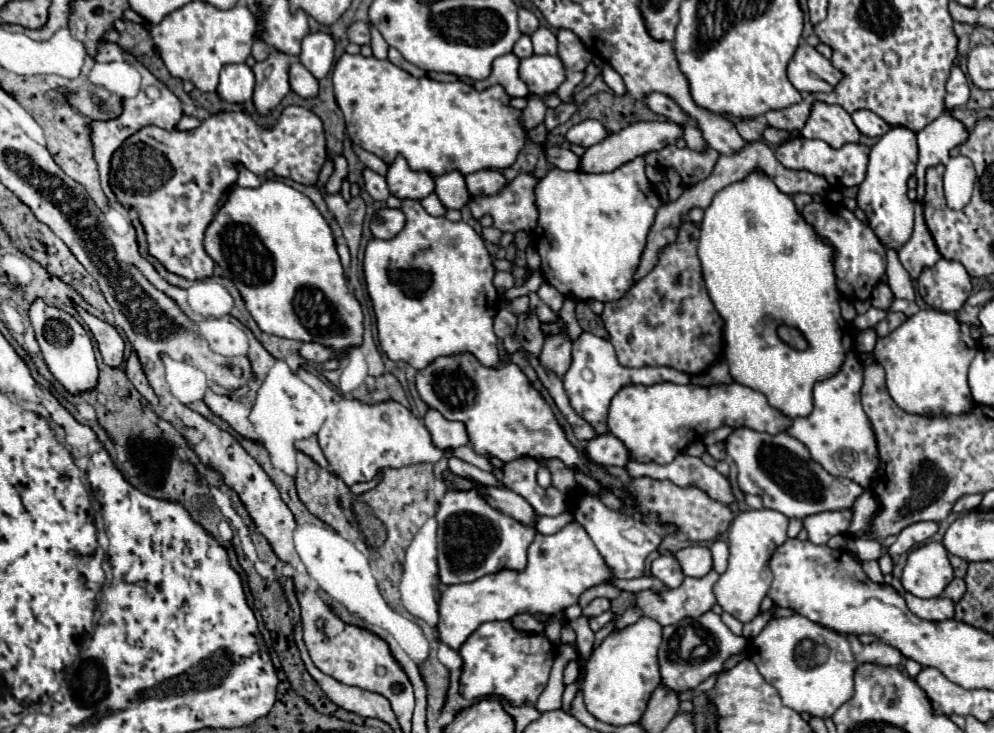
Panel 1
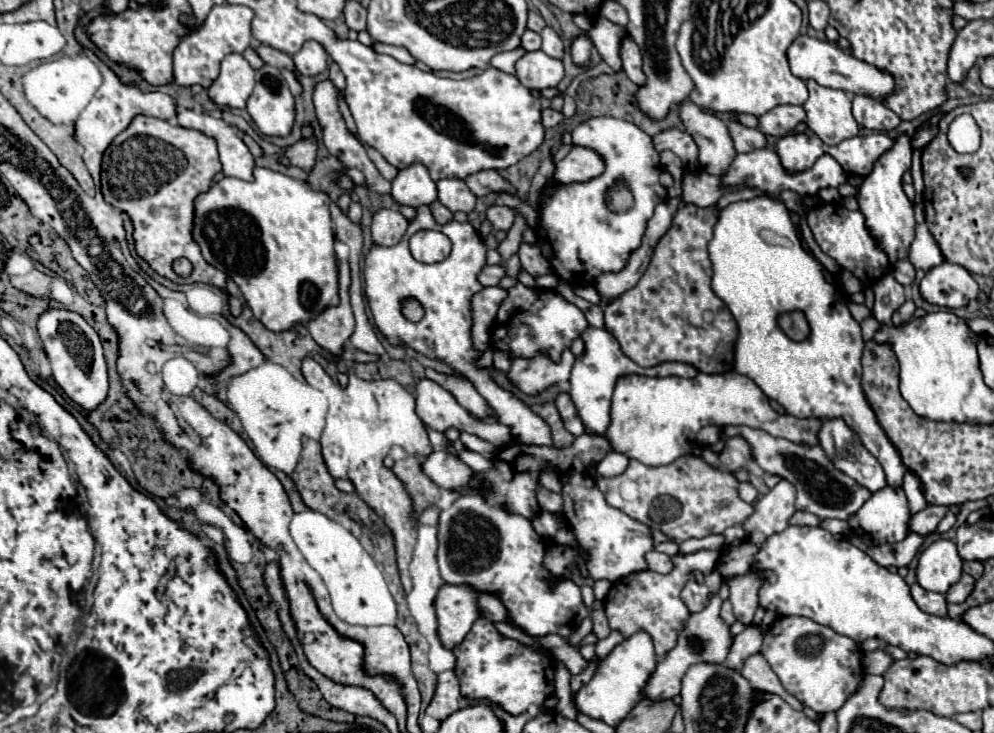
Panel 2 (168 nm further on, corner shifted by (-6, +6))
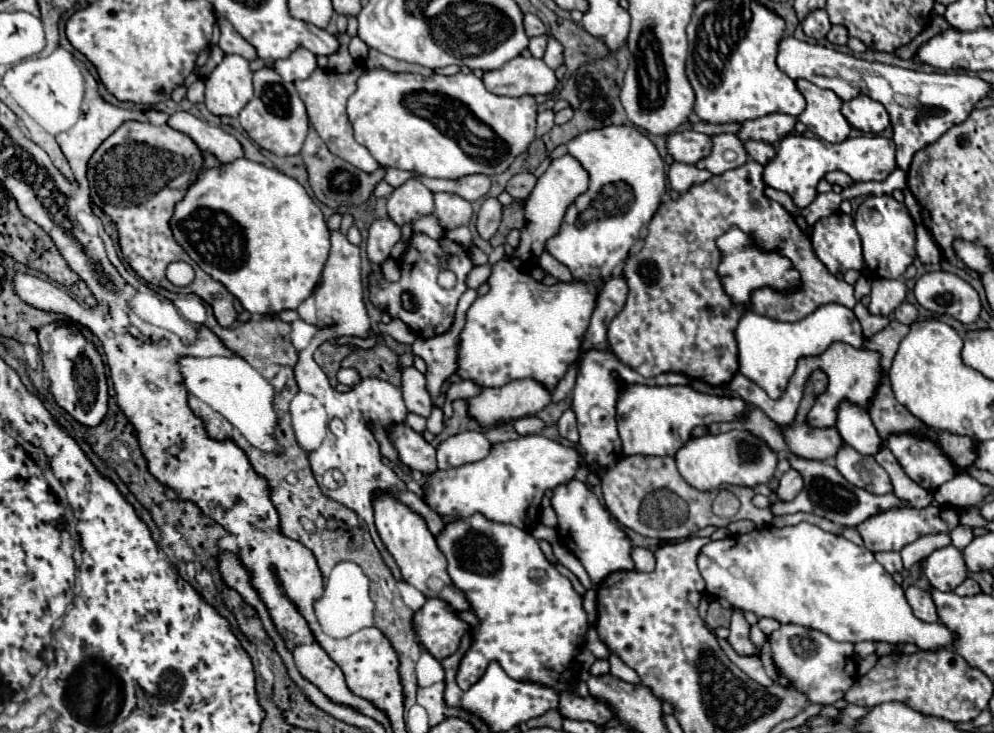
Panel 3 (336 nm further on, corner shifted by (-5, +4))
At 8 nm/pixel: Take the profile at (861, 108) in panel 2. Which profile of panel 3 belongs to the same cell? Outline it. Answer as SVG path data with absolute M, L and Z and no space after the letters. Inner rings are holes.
M865 94L845 100L841 106L841 114L853 128L865 134L879 134L889 126L889 116L885 108Z

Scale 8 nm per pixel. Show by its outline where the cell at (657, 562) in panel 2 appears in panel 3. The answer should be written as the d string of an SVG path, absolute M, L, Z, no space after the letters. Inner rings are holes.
M633 548L631 550L631 558L635 562L635 570L639 572L651 572L653 570L653 552L651 550L645 550L645 548Z

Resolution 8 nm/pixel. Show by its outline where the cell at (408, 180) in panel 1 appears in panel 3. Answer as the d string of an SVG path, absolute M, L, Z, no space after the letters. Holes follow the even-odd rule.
M407 180L387 200L389 218L403 226L411 224L425 214L433 214L433 192L429 192L419 180Z

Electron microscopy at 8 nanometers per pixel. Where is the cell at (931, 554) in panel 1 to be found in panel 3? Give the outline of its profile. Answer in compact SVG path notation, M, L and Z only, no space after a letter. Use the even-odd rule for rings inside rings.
M945 546L935 550L925 560L925 576L933 588L941 592L955 590L967 578L967 566L963 554L955 546Z

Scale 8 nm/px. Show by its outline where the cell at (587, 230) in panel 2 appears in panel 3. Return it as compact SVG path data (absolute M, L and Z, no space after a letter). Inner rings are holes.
M609 126L601 130L589 130L573 138L567 148L569 154L577 158L589 172L589 188L567 208L561 232L547 242L547 252L565 264L573 278L587 282L607 280L611 270L629 256L631 248L641 238L641 232L653 218L653 212L657 212L661 200L665 198L665 164L655 144L635 126Z

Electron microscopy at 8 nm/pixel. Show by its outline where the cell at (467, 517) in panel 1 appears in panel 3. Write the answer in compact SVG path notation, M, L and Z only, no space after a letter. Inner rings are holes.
M473 514L471 518L447 524L445 530L437 536L437 544L449 562L449 576L455 588L465 594L473 614L479 618L479 626L471 630L473 642L459 664L459 688L469 690L485 674L489 662L495 660L513 680L533 682L553 688L555 692L569 690L581 674L577 656L583 650L589 630L587 614L583 610L581 594L577 594L569 578L559 574L543 556L537 540L527 530L509 524L497 524L481 514Z

